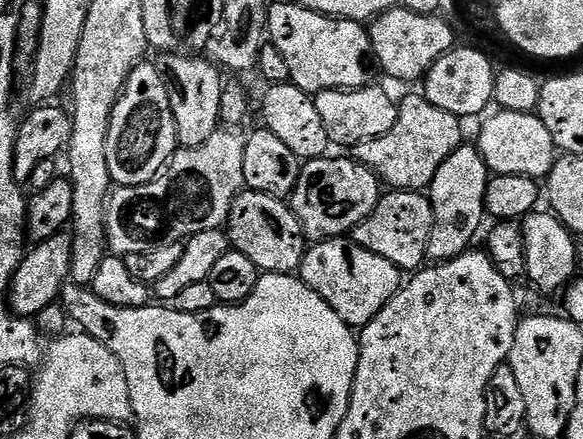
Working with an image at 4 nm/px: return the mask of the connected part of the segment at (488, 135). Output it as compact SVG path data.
M500 109L493 117L483 118L484 126L480 129L480 141L478 148L482 159L486 163L489 174L492 175L526 175L537 179L547 178L552 165L556 162L558 150L546 123L540 121L536 113L519 113L518 111L506 111Z

